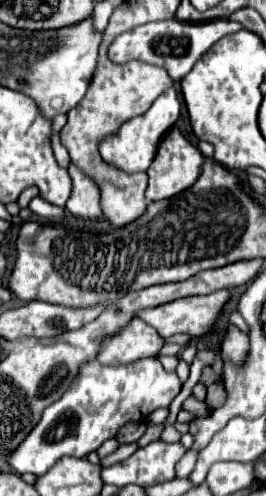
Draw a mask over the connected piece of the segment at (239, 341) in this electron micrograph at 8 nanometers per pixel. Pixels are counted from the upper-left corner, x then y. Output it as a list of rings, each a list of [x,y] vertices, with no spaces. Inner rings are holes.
[[[229,325],[227,331],[225,331],[225,337],[223,337],[223,343],[221,343],[221,353],[223,353],[223,359],[225,357],[231,357],[231,361],[241,361],[245,359],[247,355],[247,335]]]

